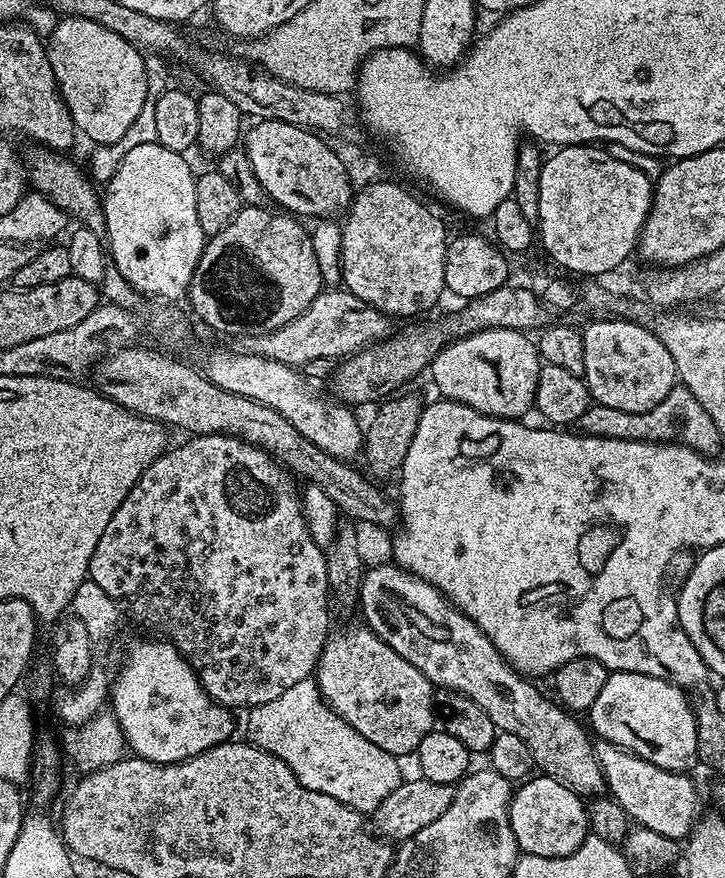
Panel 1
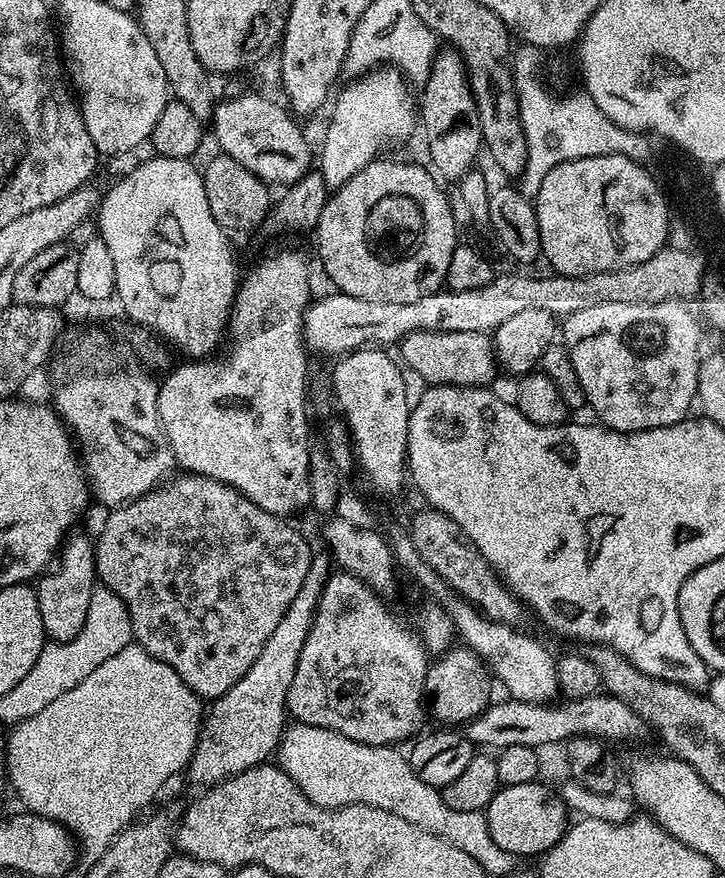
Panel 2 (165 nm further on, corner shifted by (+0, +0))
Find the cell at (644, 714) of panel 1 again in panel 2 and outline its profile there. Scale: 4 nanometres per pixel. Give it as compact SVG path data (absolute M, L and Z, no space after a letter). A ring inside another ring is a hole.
M611 694L587 696L581 700L565 699L551 704L531 704L504 698L501 704L489 703L485 712L478 714L462 728L463 735L473 745L489 744L492 750L506 746L530 746L540 750L543 744L563 745L572 737L583 735L607 738L609 741L636 740L644 731L646 725L642 717L629 704Z

